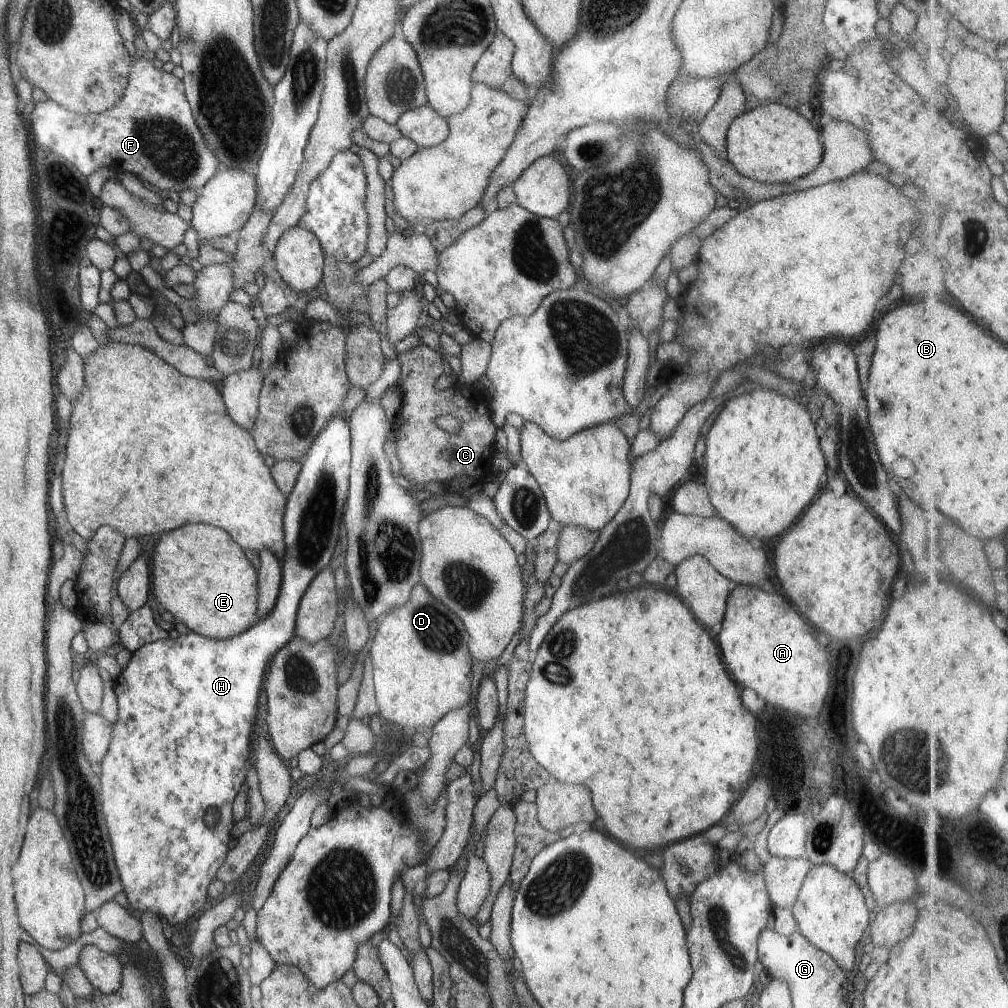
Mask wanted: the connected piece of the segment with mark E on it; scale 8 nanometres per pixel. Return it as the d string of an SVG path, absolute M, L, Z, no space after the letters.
M186 523L178 528L159 534L155 544L155 554L153 554L153 570L150 572L150 590L153 592L155 601L161 608L169 612L177 623L184 624L190 631L197 635L209 639L227 639L246 629L249 629L257 620L256 601L257 601L257 570L247 561L242 549L229 537L229 533L223 530L207 525L206 523Z

